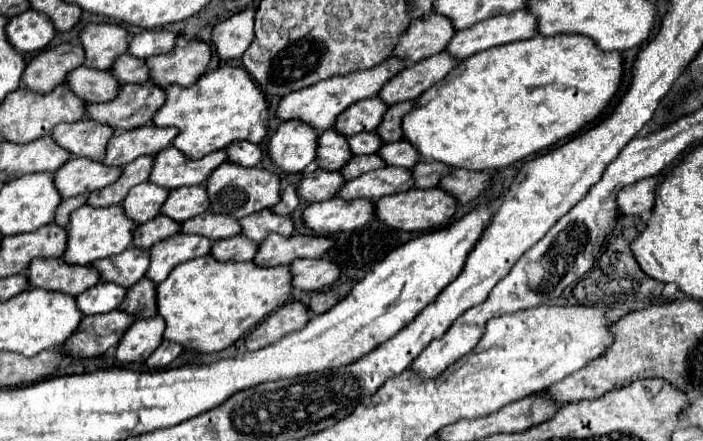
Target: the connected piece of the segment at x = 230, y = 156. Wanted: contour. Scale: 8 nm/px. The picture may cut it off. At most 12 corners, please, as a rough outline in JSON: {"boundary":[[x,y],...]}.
{"boundary":[[235,141],[227,145],[227,161],[253,167],[263,157],[261,147]]}

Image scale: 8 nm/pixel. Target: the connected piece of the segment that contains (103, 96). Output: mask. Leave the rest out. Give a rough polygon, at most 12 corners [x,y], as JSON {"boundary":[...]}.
{"boundary":[[77,67],[65,85],[85,103],[115,97],[119,83],[109,71]]}

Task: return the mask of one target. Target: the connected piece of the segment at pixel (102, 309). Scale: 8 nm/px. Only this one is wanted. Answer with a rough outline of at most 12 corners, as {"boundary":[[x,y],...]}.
{"boundary":[[97,283],[75,301],[83,315],[117,309],[127,291]]}

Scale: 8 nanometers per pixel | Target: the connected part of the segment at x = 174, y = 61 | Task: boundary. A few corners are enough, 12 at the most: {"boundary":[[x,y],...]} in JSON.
{"boundary":[[189,41],[145,59],[157,87],[193,85],[211,47]]}

